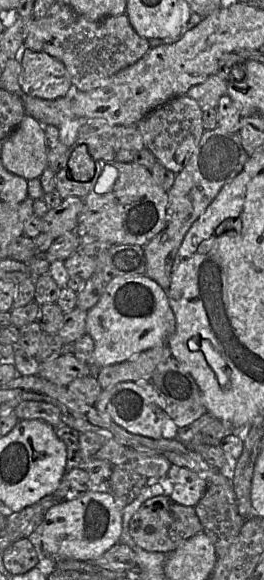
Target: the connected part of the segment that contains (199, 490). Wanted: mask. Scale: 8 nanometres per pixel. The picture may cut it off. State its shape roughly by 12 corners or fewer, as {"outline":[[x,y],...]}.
{"outline":[[171,465],[171,499],[195,507],[208,487],[187,468]]}

